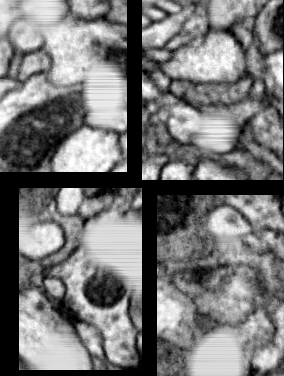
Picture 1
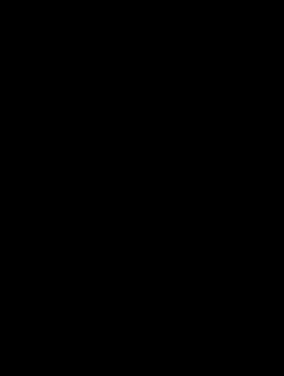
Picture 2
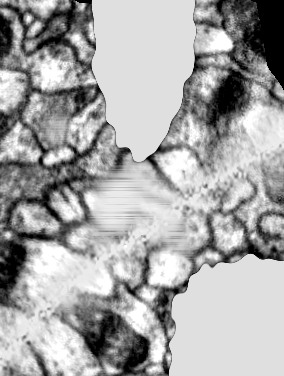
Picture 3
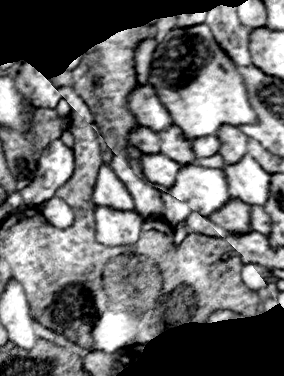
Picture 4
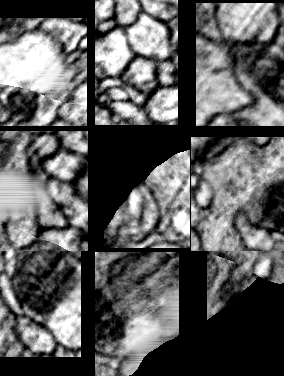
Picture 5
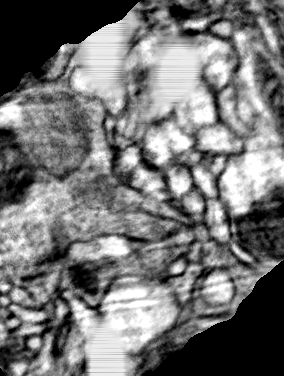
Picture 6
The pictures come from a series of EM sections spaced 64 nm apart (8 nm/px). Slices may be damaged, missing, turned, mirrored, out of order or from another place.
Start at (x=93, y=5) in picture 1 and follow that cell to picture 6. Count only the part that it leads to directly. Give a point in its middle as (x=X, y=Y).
(x=217, y=221)

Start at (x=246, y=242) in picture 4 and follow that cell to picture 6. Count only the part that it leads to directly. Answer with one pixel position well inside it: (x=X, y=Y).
(x=151, y=49)

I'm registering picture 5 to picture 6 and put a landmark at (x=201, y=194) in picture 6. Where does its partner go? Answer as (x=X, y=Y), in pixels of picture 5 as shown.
(x=63, y=141)

